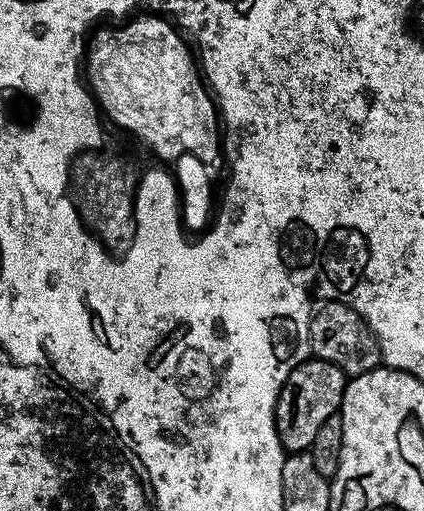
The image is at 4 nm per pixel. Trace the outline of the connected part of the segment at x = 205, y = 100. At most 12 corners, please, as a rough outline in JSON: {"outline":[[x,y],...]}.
{"outline":[[163,16],[97,35],[91,92],[162,156],[222,153],[217,102]]}

